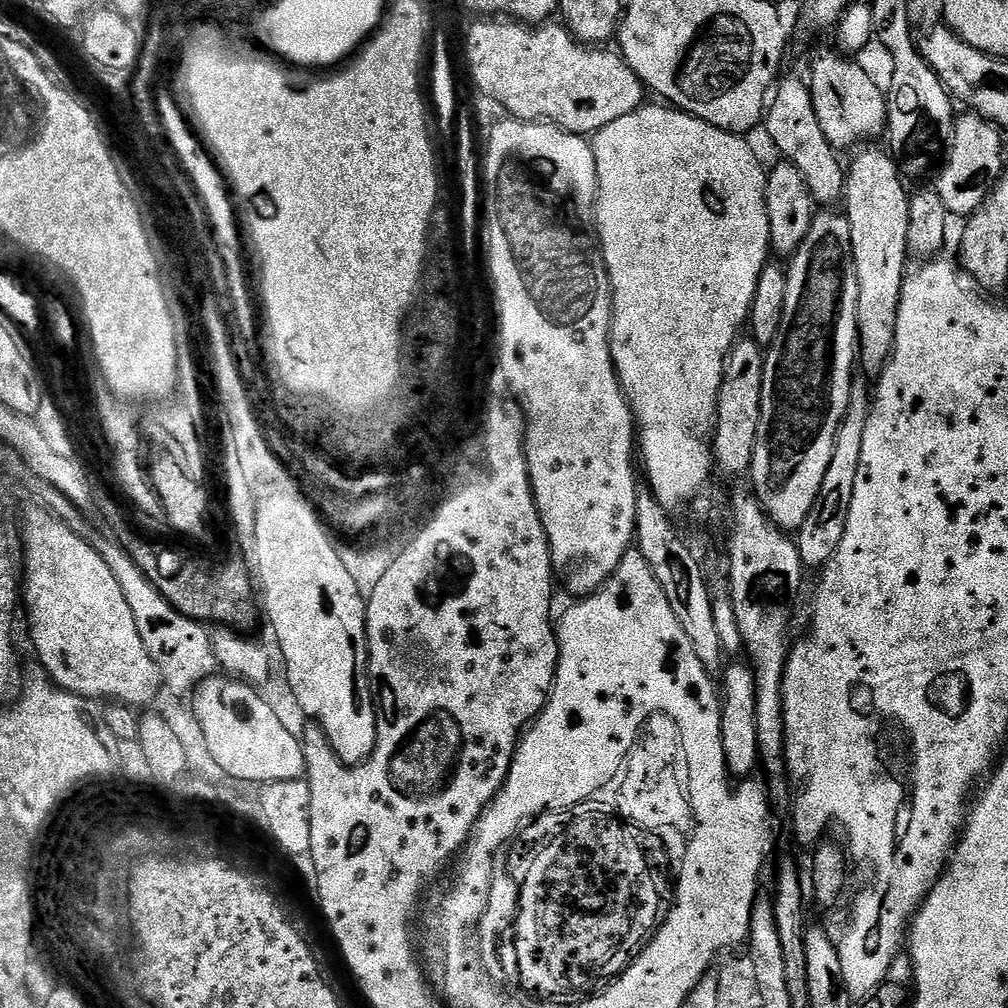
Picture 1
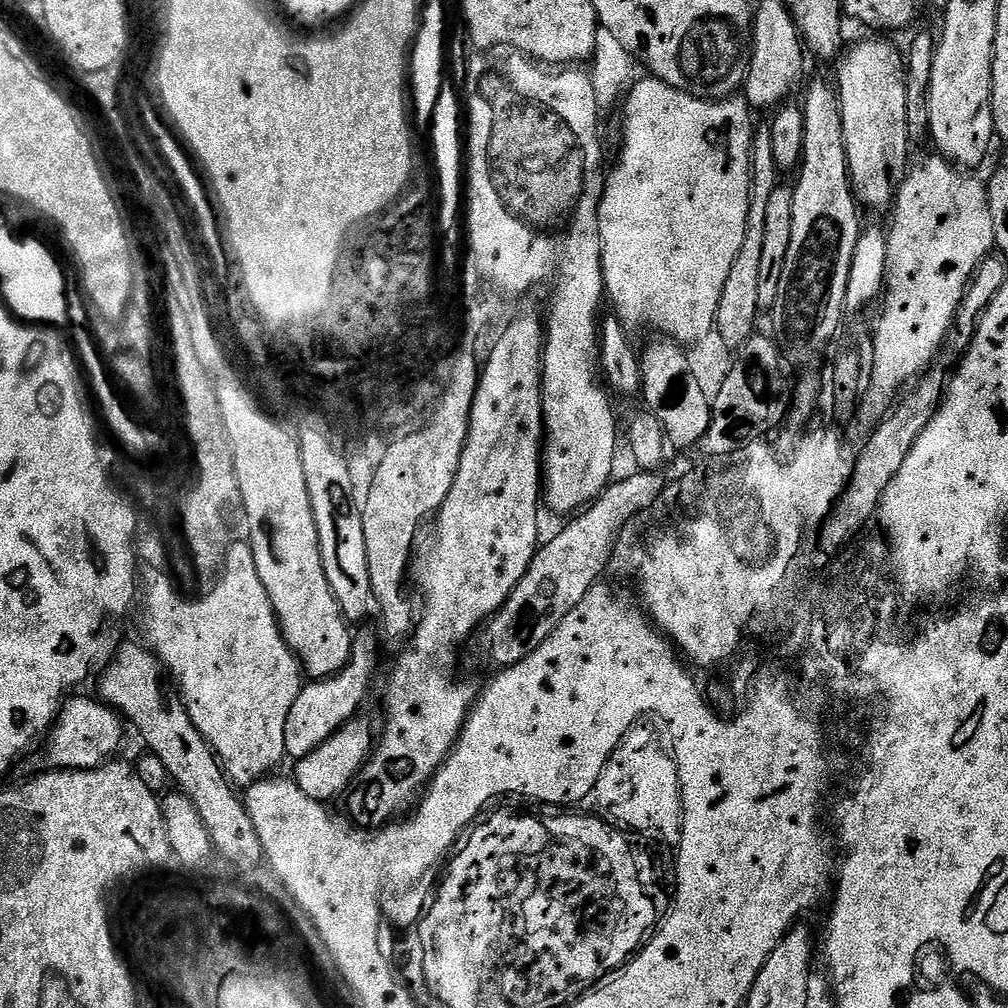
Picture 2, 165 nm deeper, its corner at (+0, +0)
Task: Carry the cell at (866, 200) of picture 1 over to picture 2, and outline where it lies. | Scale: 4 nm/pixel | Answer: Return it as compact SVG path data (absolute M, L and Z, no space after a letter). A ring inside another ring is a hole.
M864 38L843 53L840 64L840 113L852 191L865 209L893 207L896 191L910 167L906 60L888 40Z

